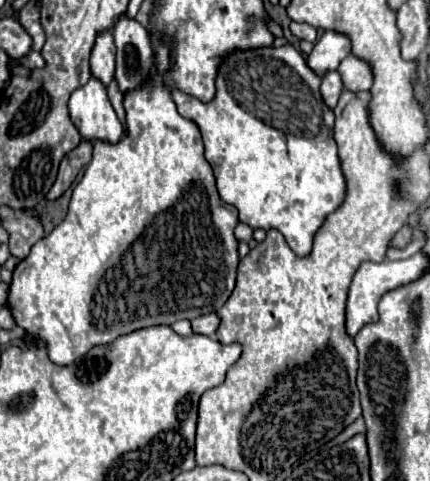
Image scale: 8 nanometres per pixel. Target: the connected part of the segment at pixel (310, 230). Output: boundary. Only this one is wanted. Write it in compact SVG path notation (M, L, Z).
M271 46L239 50L227 56L219 68L215 84L217 94L207 104L179 90L173 92L173 100L179 114L193 120L201 128L205 158L213 166L221 200L233 204L239 210L239 222L251 226L253 230L279 230L291 250L305 258L311 254L317 230L323 226L325 218L341 206L347 192L347 180L341 170L337 144L333 138L333 110L319 94L321 78L307 66L303 54L299 54L293 46Z

